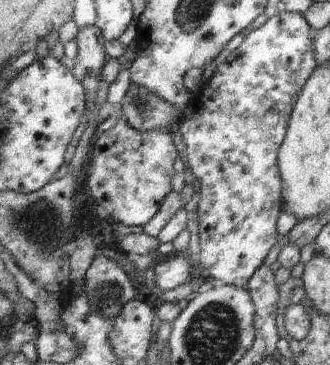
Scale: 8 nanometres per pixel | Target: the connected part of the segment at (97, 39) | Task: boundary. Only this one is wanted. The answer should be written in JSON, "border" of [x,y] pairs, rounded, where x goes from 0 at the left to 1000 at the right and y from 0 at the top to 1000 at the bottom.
{"border":[[[291,71],[248,77],[230,96],[239,123],[236,156],[221,167],[221,203],[236,222],[252,222],[267,208],[303,214],[309,184],[321,178],[327,145],[321,112],[309,82]]]}

